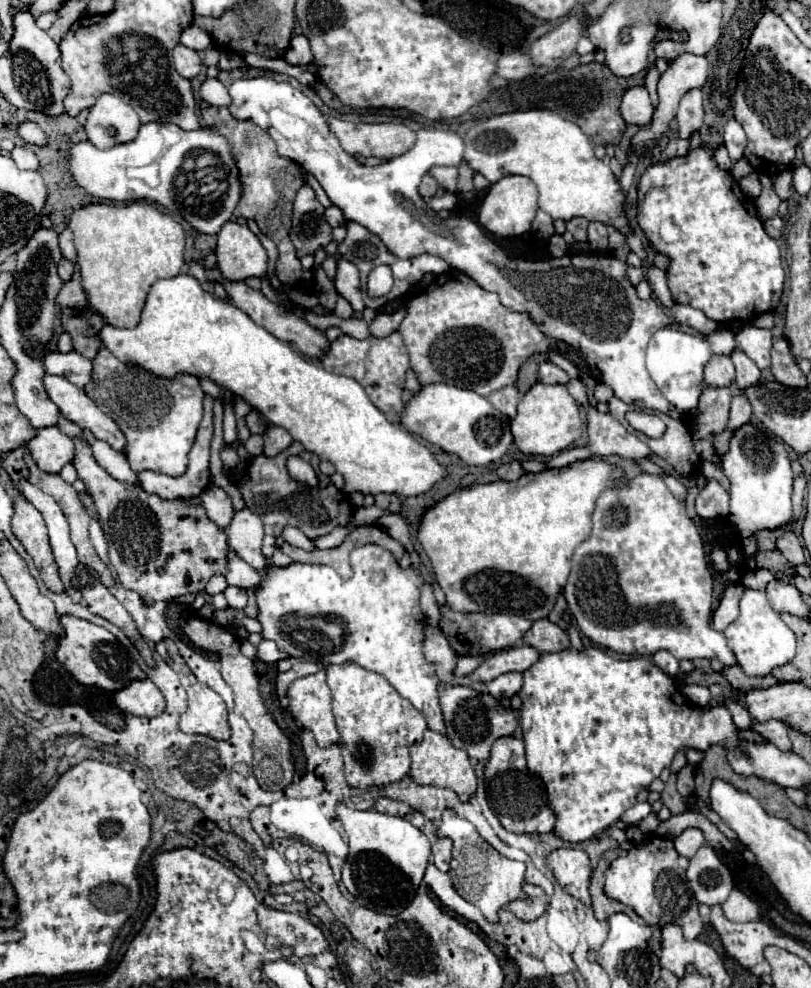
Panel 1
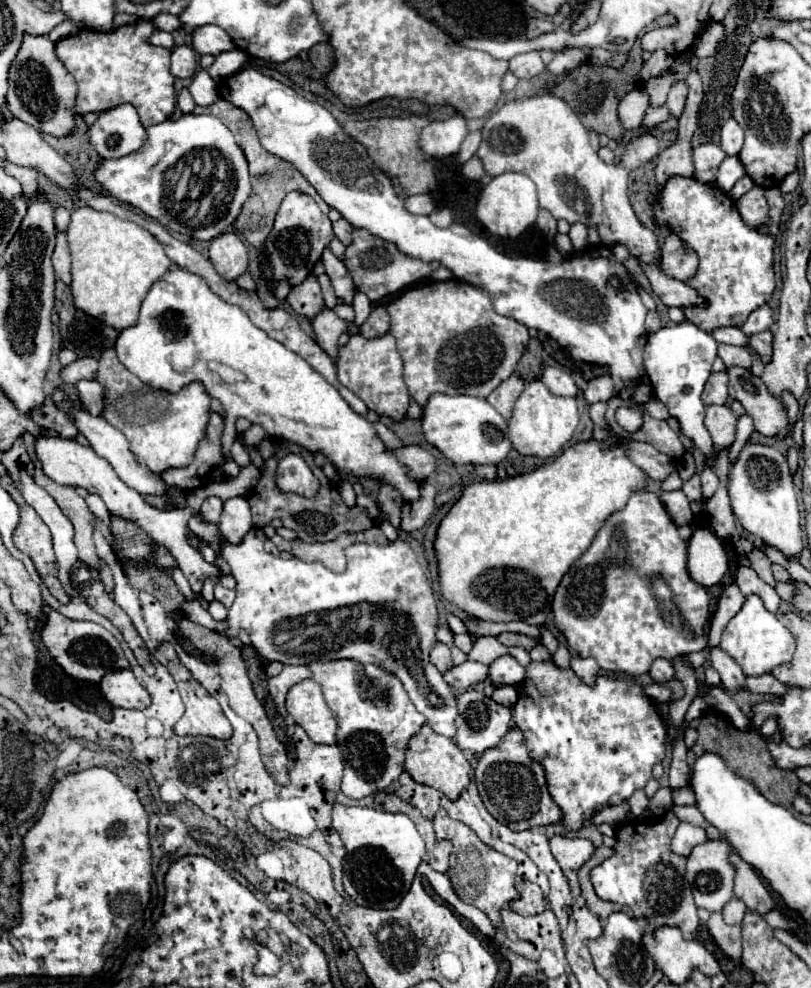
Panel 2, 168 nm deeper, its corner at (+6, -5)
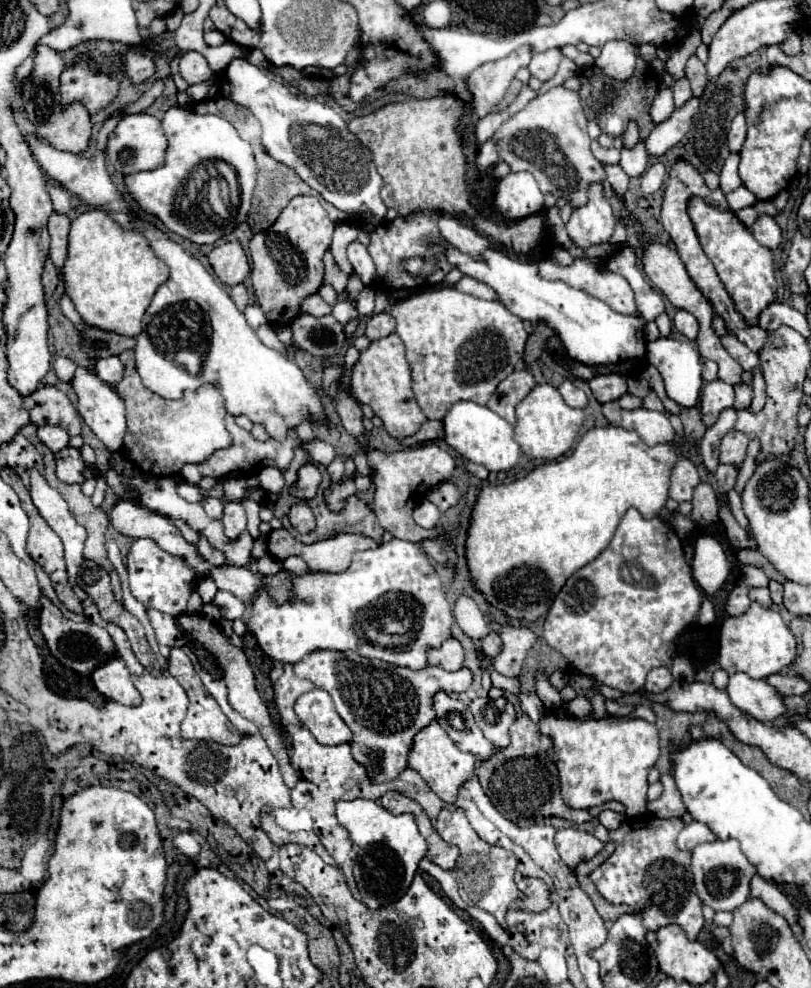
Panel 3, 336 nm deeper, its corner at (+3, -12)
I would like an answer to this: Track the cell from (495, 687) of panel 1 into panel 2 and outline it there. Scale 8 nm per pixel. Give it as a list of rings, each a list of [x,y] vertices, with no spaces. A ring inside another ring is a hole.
[[[504,655],[498,657],[492,665],[490,665],[490,679],[494,683],[494,687],[506,687],[506,685],[520,685],[524,681],[524,667],[516,663],[514,657]]]

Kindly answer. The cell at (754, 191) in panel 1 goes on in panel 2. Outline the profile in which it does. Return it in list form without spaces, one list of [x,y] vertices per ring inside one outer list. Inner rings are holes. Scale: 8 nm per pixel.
[[[758,185],[754,189],[750,189],[748,193],[744,193],[736,201],[736,205],[738,205],[738,211],[740,211],[742,219],[754,229],[770,219],[768,217],[768,203],[764,199],[764,189],[758,187]]]

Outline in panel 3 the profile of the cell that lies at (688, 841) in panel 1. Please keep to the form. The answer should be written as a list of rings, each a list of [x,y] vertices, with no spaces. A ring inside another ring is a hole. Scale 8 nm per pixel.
[[[691,822],[681,830],[681,834],[677,838],[677,846],[679,846],[679,850],[693,850],[697,844],[713,842],[715,838],[717,836],[703,822]]]

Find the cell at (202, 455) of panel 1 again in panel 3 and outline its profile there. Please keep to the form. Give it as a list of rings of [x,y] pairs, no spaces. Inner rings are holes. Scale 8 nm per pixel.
[[[231,414],[225,418],[225,422],[227,422],[227,430],[229,430],[231,436],[233,436],[233,444],[231,444],[229,448],[225,448],[225,450],[217,450],[207,462],[197,464],[195,468],[181,468],[181,476],[183,476],[189,484],[197,484],[203,476],[225,478],[227,474],[241,474],[241,472],[247,472],[247,476],[251,476],[251,474],[257,474],[257,472],[259,472],[261,468],[265,468],[265,466],[275,466],[275,468],[279,468],[279,470],[287,470],[289,464],[291,464],[291,460],[293,460],[295,448],[301,446],[301,440],[299,440],[299,436],[295,434],[295,430],[287,432],[285,440],[269,438],[269,440],[265,440],[265,442],[257,442],[257,440],[251,436],[251,432],[247,432],[247,430],[243,430],[243,428],[239,428],[239,426],[235,424],[235,420],[233,420]]]

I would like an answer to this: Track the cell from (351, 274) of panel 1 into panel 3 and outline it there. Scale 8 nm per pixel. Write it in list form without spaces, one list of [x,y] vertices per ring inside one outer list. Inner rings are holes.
[[[329,250],[325,252],[325,256],[323,256],[323,262],[325,262],[325,284],[333,286],[337,294],[345,292],[345,286],[347,286],[347,280],[349,280],[349,276],[341,272],[341,268],[337,266],[337,262],[333,260],[333,256],[331,256],[331,252],[329,252]]]

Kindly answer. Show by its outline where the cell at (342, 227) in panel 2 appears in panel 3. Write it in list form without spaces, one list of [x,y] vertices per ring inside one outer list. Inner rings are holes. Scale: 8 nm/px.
[[[355,240],[347,248],[347,258],[353,266],[353,272],[361,278],[361,282],[365,286],[371,286],[375,282],[375,264],[373,264],[367,248],[359,240]]]

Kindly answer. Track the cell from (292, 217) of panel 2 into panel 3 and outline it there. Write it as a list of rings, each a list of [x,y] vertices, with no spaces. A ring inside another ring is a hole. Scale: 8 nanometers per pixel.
[[[297,196],[283,208],[281,216],[273,222],[271,228],[253,234],[253,238],[249,240],[251,260],[255,262],[251,270],[255,304],[265,312],[273,328],[287,328],[299,316],[299,308],[303,300],[309,298],[311,294],[317,294],[317,290],[323,286],[323,254],[331,246],[333,228],[335,224],[329,220],[327,212],[323,210],[321,202],[315,196]]]

